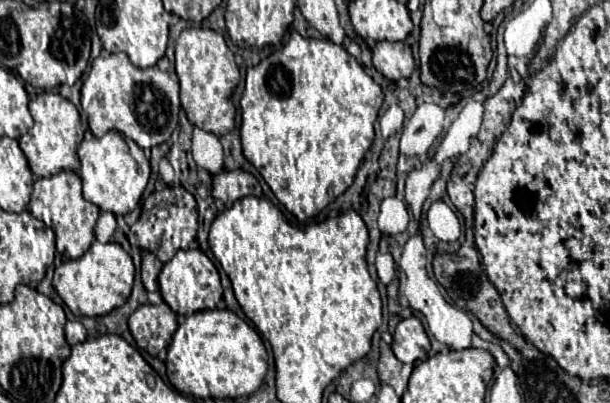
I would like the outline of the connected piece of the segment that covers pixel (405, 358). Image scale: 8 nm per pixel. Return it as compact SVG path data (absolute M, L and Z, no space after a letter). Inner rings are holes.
M410 315L398 323L392 341L392 351L402 363L416 363L426 359L430 351L430 339L418 317Z

